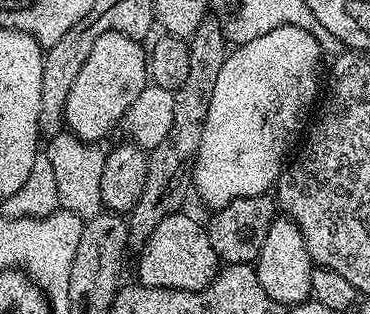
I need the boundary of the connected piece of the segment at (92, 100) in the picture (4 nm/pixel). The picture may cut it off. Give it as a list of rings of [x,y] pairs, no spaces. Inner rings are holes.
[[[105,32],[97,36],[97,44],[93,44],[85,64],[81,64],[81,72],[77,72],[77,80],[73,80],[73,88],[69,88],[69,100],[65,100],[63,120],[66,129],[82,142],[90,144],[102,143],[101,140],[111,129],[118,127],[123,121],[125,112],[141,96],[141,92],[149,84],[148,51],[138,38],[130,38],[121,32]]]

